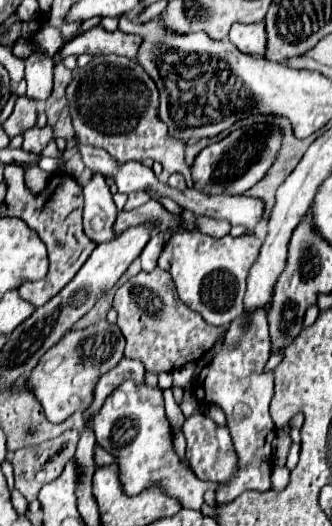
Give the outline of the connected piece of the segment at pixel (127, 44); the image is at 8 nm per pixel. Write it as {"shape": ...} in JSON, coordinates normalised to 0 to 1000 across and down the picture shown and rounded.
{"shape":[[[283,49],[259,65],[223,72],[181,95],[181,110],[193,114],[199,106],[223,103],[355,103],[410,114],[416,91],[422,91],[428,72],[404,65],[373,65],[361,57],[349,61],[319,61],[301,49]]]}

